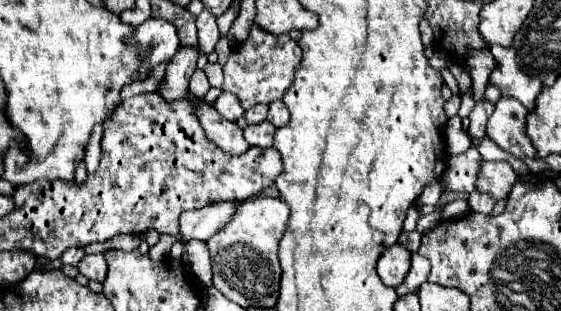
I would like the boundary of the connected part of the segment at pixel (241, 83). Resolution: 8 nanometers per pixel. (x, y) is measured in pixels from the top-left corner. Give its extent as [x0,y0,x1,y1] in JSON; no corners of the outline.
[222,23,300,109]

